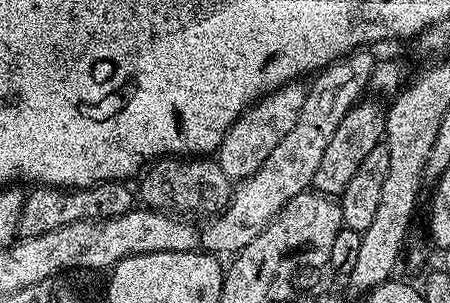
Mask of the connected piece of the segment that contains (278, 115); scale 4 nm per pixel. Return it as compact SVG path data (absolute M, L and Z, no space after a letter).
M293 81L280 87L276 91L271 91L269 95L256 100L248 110L243 111L241 115L232 123L232 128L226 133L218 152L218 162L222 173L233 181L239 181L250 177L274 153L278 141L294 129L296 113L302 109L306 87L303 82Z

